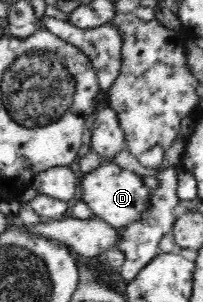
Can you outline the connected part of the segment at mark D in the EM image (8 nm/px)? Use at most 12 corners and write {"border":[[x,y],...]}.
{"border":[[116,163],[83,176],[82,200],[114,230],[144,218],[152,192]]}

